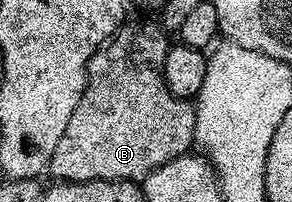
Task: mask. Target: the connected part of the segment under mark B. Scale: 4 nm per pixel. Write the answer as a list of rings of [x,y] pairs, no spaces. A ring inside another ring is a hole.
[[[146,21],[143,25],[123,24],[118,32],[106,42],[102,48],[97,49],[90,57],[86,65],[86,90],[76,107],[72,111],[72,119],[68,119],[68,127],[64,127],[64,135],[60,135],[60,143],[56,143],[56,151],[52,151],[52,159],[48,166],[49,176],[54,176],[58,181],[132,181],[141,183],[152,171],[156,171],[164,163],[168,163],[177,157],[187,156],[191,152],[190,145],[195,144],[194,132],[196,131],[196,111],[194,105],[185,97],[174,97],[172,91],[168,91],[164,79],[164,63],[170,50],[171,42],[166,41],[167,30],[161,24]]]

